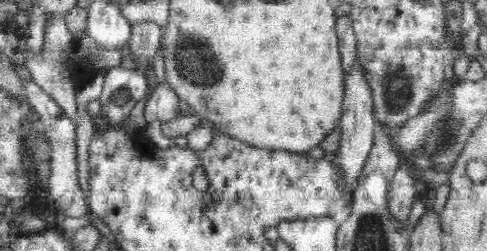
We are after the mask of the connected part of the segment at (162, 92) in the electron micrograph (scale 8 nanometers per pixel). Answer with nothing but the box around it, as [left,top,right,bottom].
[145,81,181,122]

